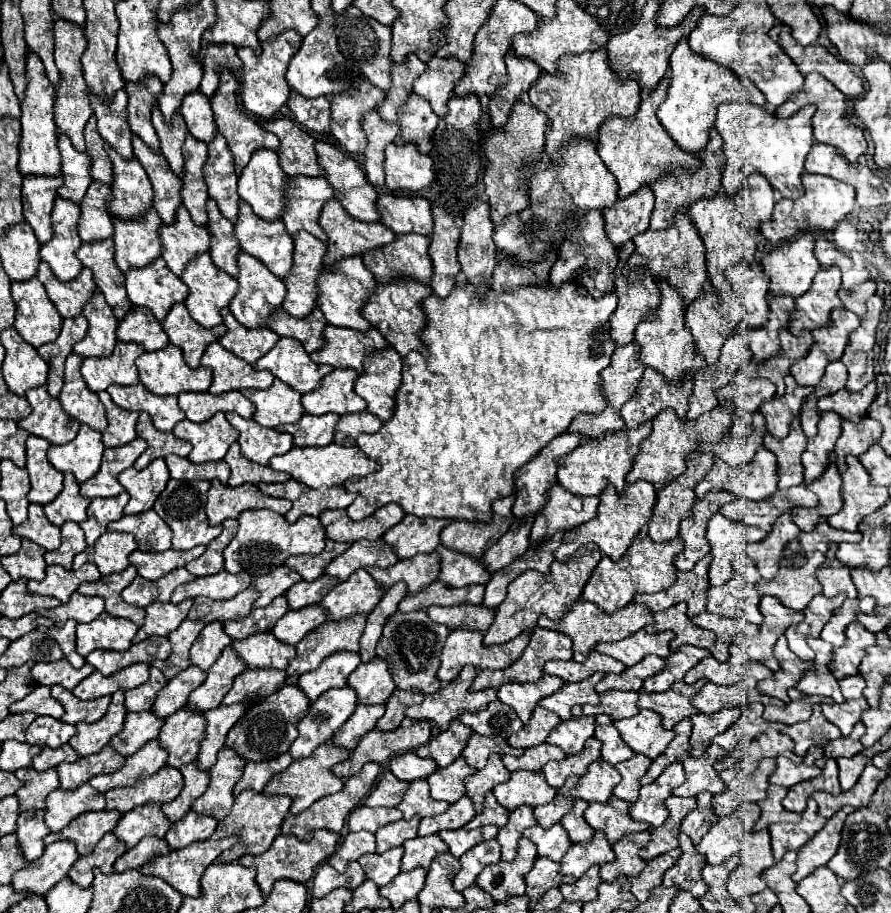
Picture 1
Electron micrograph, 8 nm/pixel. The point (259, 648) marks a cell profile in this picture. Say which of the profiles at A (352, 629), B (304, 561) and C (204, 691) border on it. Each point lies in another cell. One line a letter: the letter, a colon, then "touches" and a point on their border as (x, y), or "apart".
A: touches (291, 658)
B: apart
C: touches (238, 657)

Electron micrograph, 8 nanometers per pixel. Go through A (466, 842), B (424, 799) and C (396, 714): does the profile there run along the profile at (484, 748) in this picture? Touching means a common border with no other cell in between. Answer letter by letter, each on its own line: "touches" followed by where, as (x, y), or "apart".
A: apart
B: apart
C: apart

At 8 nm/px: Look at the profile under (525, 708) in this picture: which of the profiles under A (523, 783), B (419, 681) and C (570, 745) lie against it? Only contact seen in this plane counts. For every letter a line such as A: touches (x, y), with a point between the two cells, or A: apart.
A: apart
B: apart
C: apart

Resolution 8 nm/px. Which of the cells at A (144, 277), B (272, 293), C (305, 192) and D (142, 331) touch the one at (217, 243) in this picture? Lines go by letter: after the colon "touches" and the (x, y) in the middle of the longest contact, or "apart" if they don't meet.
A: apart
B: touches (237, 264)
C: apart
D: apart

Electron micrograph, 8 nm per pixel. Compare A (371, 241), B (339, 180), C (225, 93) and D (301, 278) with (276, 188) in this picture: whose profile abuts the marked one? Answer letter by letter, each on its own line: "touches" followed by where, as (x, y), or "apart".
A: apart
B: apart
C: touches (252, 155)
D: apart

